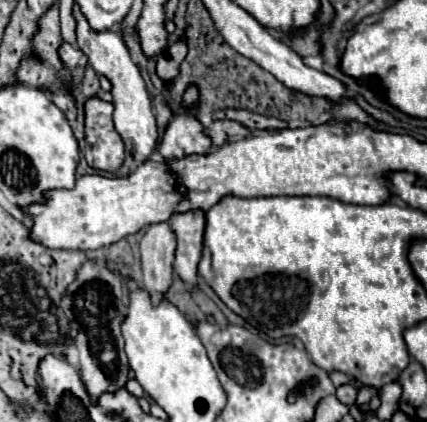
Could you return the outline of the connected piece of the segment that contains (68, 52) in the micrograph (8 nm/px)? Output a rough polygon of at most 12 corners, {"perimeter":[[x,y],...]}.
{"perimeter":[[61,43],[59,59],[65,69],[77,67],[81,49],[71,43]]}

